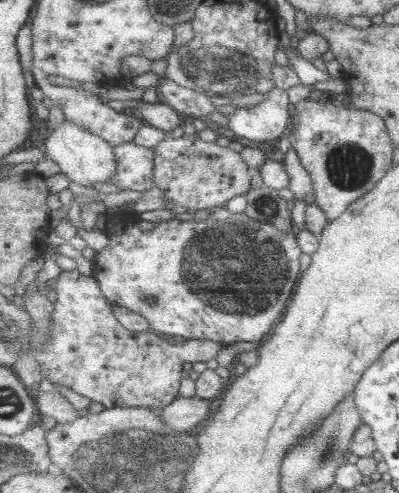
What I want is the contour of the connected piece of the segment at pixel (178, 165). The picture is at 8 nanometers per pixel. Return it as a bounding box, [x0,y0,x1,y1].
[155,134,252,211]

